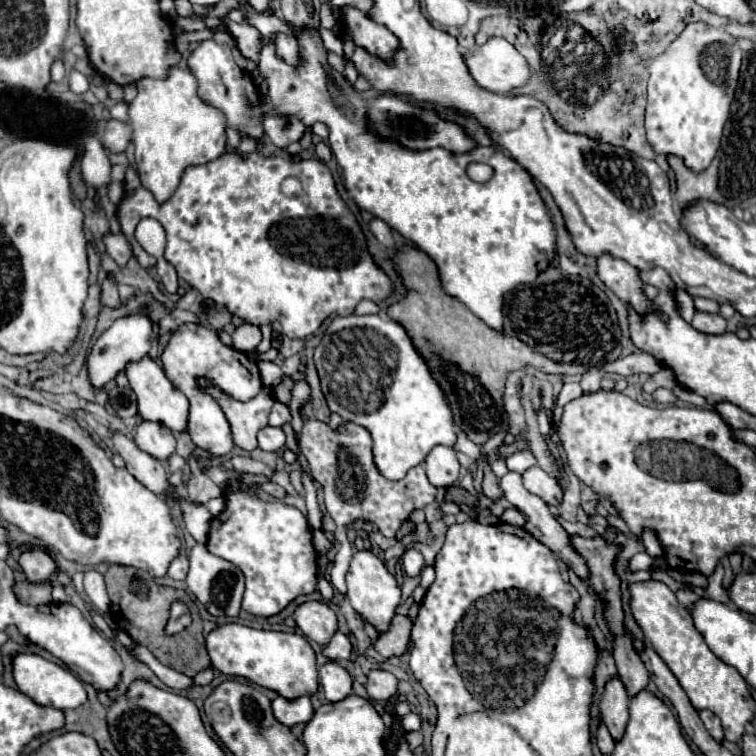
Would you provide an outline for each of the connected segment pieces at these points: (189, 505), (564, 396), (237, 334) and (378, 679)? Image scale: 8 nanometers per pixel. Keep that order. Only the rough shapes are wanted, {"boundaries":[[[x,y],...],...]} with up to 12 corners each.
{"boundaries":[[[181,502],[191,536],[205,544],[211,512],[193,502]],[[567,382],[557,396],[555,424],[567,402],[583,394],[577,382]],[[243,322],[233,332],[233,348],[253,352],[261,330]],[[371,670],[365,690],[371,700],[397,694],[397,680],[387,670]]]}

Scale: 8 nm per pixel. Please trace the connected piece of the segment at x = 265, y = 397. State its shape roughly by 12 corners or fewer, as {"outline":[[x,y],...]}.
{"outline":[[209,378],[197,388],[207,392],[229,420],[233,442],[257,448],[255,436],[267,426],[275,400],[263,388],[253,400],[239,402]]}

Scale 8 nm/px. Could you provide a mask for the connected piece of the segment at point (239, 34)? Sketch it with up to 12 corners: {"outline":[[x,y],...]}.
{"outline":[[227,18],[241,54],[257,62],[263,36],[257,28]]}

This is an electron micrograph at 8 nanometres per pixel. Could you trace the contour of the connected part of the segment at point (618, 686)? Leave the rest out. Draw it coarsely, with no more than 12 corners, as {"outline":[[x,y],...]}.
{"outline":[[619,676],[605,684],[601,716],[619,740],[629,720],[629,694]]}

